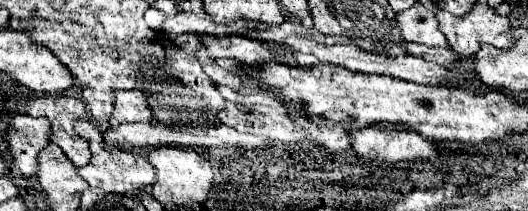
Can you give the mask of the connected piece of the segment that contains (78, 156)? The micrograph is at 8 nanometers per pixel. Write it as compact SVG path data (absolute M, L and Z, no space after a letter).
M39 95L31 97L27 101L25 111L31 117L47 117L51 123L51 133L49 141L61 147L61 151L67 155L69 161L73 161L75 167L83 167L91 159L91 151L85 139L81 139L73 123L77 119L87 119L85 103L75 99L75 97L53 97L53 95Z

